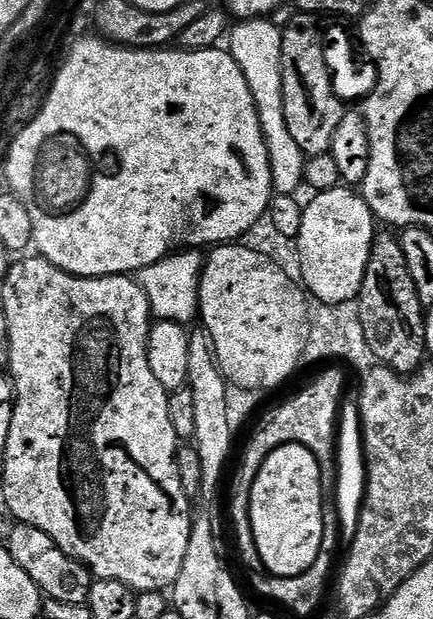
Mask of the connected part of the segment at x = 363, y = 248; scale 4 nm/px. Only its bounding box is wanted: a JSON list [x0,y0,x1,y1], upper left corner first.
[299,188,377,305]

